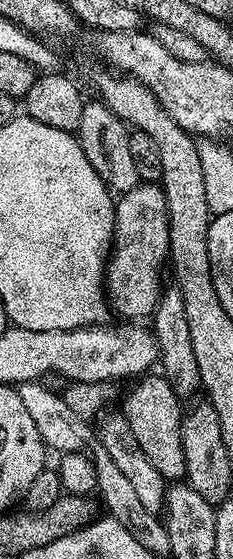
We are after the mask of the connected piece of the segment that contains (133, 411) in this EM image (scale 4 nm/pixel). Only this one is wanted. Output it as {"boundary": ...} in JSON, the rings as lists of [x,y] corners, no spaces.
{"boundary":[[[145,374],[136,381],[137,384],[125,396],[125,421],[131,426],[131,431],[139,441],[143,454],[163,474],[166,482],[181,482],[185,480],[185,455],[183,454],[183,434],[181,421],[183,419],[182,397],[169,384],[164,375]]]}

